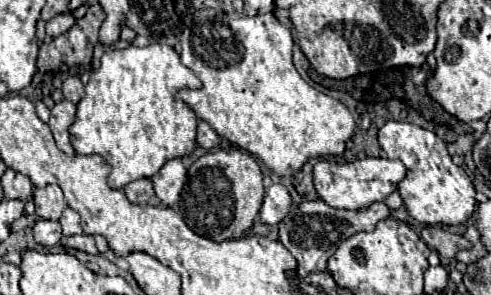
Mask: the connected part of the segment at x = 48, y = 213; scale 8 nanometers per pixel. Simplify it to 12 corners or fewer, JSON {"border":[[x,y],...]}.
{"border":[[58,185],[34,189],[36,215],[58,221],[66,201]]}

